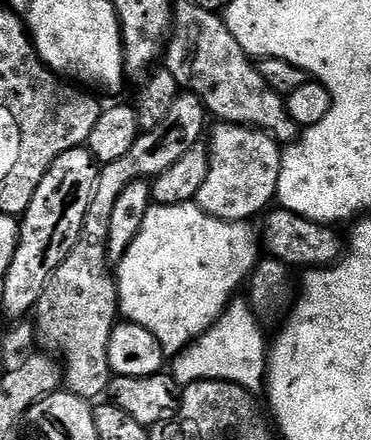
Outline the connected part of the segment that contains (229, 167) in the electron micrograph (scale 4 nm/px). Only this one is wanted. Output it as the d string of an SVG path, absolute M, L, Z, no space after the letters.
M217 123L208 134L209 170L207 179L203 179L203 187L199 187L195 204L207 215L217 217L221 221L248 222L248 217L264 214L274 204L279 187L279 167L281 166L282 146L274 141L264 129L252 129L250 125L229 125Z

